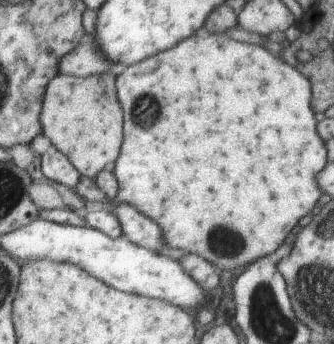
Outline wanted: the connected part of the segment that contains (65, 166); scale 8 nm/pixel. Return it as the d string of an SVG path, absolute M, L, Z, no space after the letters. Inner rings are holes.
M54 145L49 147L41 156L40 166L46 178L72 189L82 178L81 174L72 166L69 158L62 154Z

